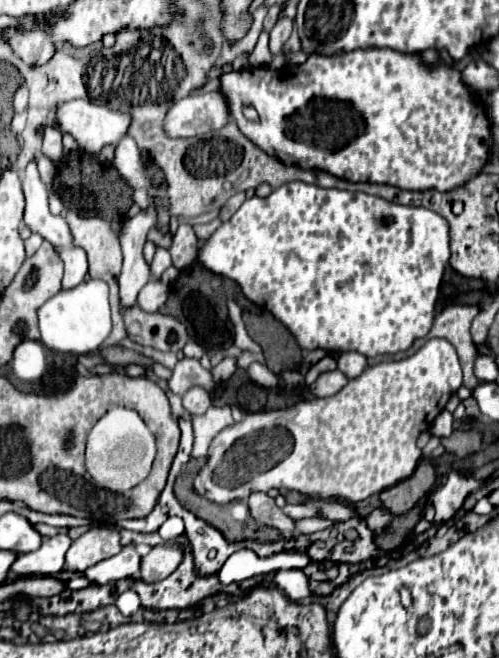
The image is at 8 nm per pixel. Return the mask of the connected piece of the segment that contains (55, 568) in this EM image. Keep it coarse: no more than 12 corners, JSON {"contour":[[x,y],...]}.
{"contour":[[45,538],[17,556],[15,576],[53,576],[63,570],[71,538]]}

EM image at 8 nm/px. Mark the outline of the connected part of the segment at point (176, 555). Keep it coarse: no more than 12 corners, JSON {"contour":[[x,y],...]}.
{"contour":[[161,544],[141,558],[141,580],[159,582],[181,562],[177,544]]}

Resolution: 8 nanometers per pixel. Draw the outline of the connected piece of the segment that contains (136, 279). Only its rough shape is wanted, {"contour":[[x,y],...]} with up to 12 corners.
{"contour":[[157,206],[127,218],[121,230],[121,314],[137,304],[151,280],[143,258],[147,232],[157,224]]}

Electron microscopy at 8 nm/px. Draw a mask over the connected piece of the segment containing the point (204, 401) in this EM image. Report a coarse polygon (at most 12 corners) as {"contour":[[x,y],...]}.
{"contour":[[203,388],[183,394],[189,414],[205,414],[211,398]]}

